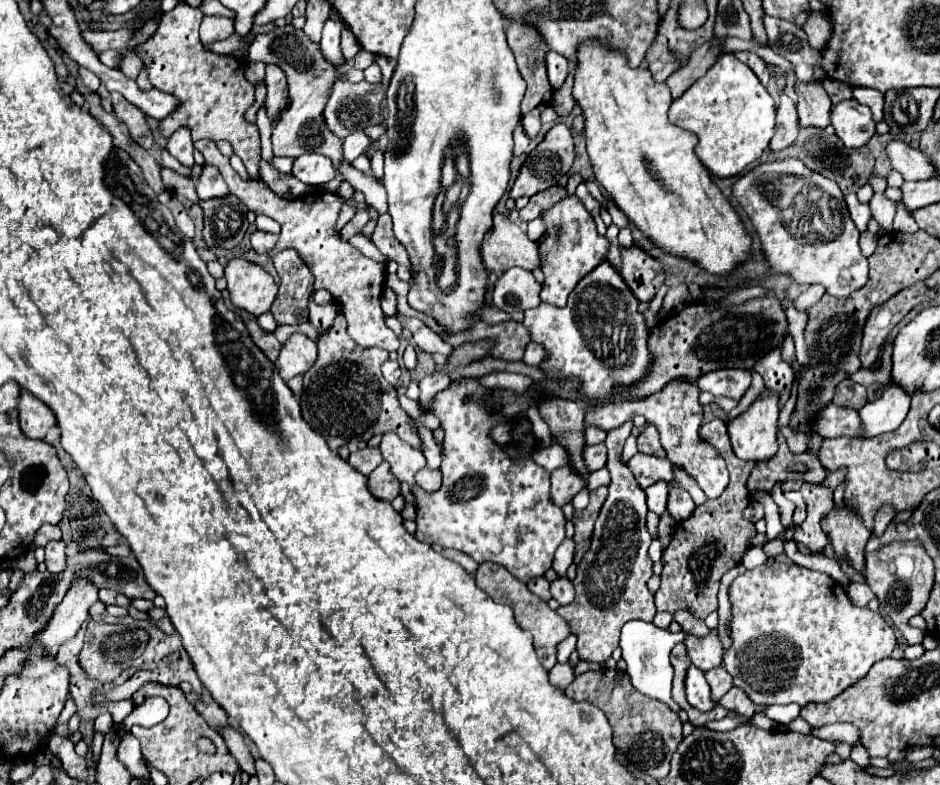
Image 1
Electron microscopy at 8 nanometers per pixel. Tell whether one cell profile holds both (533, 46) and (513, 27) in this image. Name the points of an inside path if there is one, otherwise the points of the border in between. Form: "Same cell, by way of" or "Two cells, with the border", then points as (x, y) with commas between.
Same cell, by way of (524, 36)

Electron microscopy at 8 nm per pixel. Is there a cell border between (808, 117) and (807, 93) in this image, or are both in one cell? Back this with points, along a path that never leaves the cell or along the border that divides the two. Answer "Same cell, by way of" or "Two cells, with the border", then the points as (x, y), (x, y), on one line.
Same cell, by way of (812, 117)

